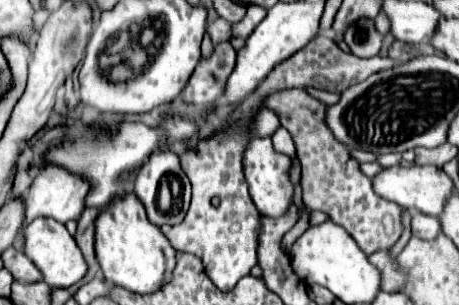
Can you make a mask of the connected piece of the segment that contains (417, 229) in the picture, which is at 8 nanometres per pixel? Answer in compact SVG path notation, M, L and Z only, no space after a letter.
M412 212L412 234L422 240L432 240L440 232L440 222L434 216Z

